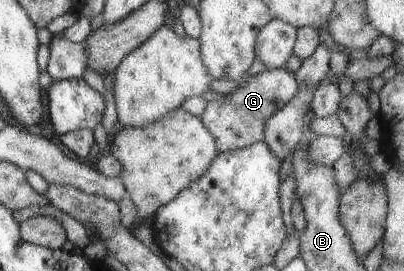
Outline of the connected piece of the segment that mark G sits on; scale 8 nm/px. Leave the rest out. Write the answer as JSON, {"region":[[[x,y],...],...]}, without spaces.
{"region":[[[287,67],[265,70],[256,75],[245,74],[245,78],[238,83],[235,90],[219,94],[215,96],[215,100],[207,101],[207,108],[199,117],[203,126],[215,138],[217,156],[263,141],[267,118],[271,118],[287,102],[291,102],[299,92],[299,81]]]}

